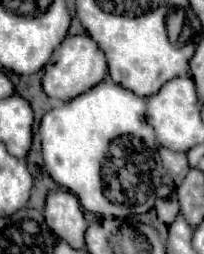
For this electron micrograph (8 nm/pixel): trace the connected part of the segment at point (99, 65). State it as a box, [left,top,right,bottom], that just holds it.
[42,34,108,100]

